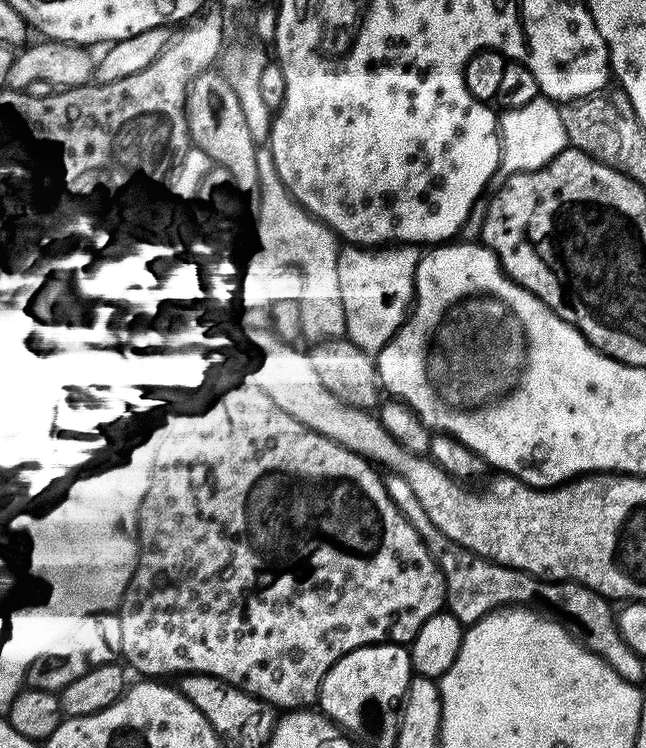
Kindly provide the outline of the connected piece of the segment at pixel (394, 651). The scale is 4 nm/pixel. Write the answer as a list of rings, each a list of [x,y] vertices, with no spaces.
[[[371,644],[368,647],[359,647],[358,650],[343,655],[327,671],[319,690],[317,700],[319,711],[348,732],[355,732],[354,730],[394,732],[399,724],[399,709],[413,675],[412,659],[409,657],[408,648],[405,645]]]

